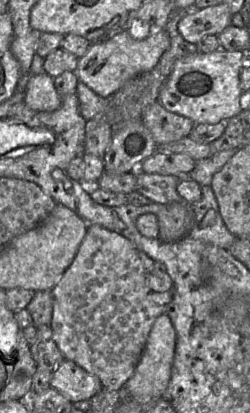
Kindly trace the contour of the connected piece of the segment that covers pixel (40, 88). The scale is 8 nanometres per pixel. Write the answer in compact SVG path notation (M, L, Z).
M33 74L27 78L24 102L33 111L53 112L60 107L62 96L58 94L51 76Z

